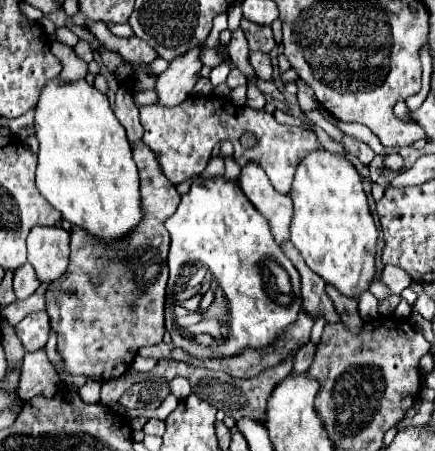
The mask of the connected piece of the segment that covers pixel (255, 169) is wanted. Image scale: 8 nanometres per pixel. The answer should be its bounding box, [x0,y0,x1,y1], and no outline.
[241,163,293,245]

